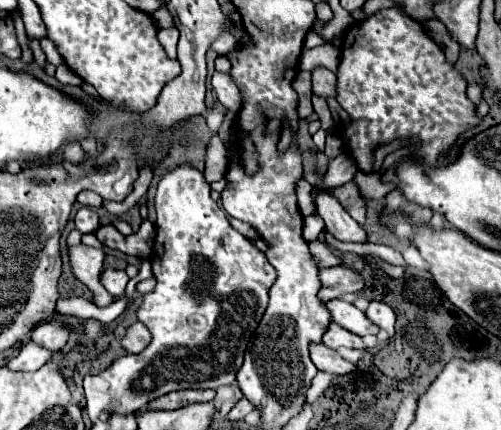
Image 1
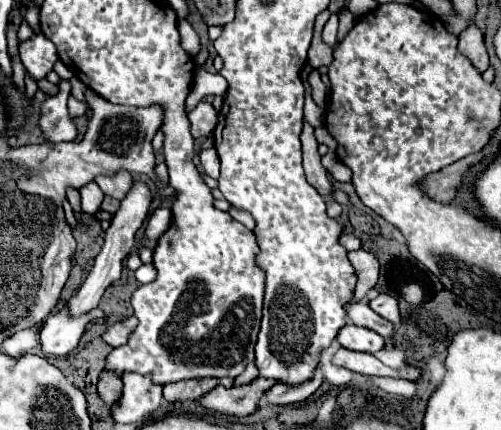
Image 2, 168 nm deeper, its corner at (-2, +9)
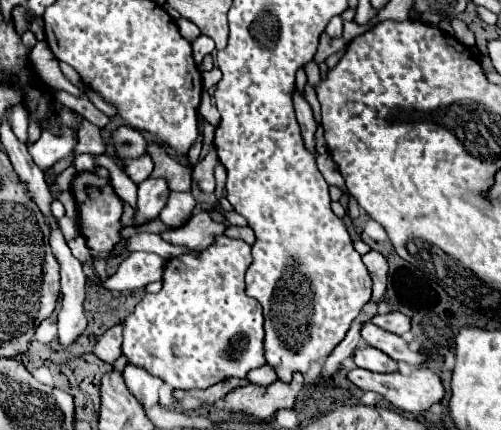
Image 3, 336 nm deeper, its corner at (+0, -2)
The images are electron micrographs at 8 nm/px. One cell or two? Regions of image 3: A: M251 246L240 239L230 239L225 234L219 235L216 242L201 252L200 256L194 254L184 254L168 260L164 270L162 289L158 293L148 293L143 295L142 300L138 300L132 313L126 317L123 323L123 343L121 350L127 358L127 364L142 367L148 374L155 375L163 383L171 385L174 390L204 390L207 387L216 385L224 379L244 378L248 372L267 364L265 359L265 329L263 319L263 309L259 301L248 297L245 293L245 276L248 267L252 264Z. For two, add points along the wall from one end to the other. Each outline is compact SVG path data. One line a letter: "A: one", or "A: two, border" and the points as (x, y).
A: one

